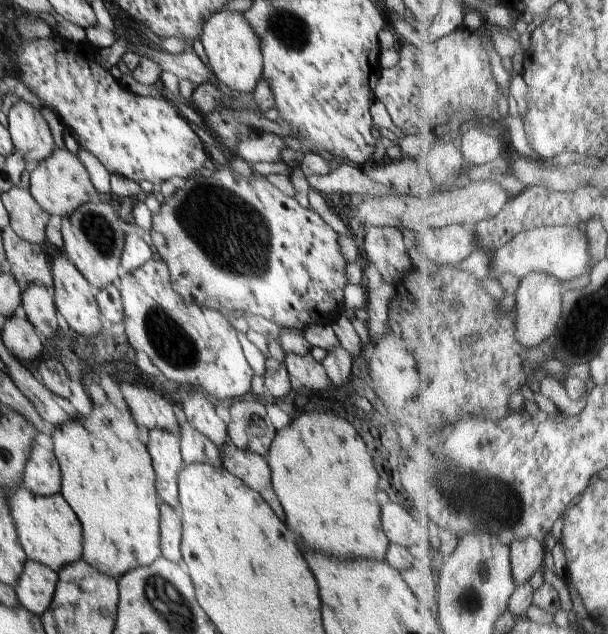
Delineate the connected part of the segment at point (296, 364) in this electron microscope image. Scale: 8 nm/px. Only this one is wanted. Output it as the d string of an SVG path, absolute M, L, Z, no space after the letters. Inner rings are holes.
M285 354L285 366L289 378L295 385L302 385L304 388L313 390L324 390L331 385L331 380L326 374L325 366L314 359L312 354Z

